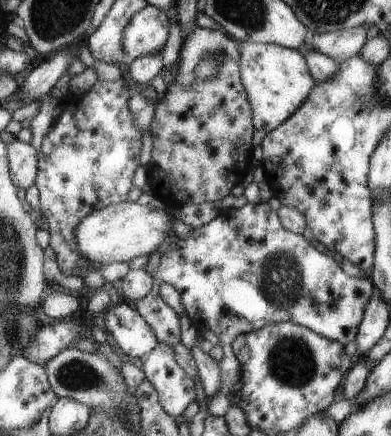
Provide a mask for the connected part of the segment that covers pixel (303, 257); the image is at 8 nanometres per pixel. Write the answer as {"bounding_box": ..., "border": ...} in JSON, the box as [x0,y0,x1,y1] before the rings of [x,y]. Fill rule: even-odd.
{"bounding_box":[131,202,374,417],"border":[[[267,202],[262,203],[245,203],[241,208],[238,209],[226,209],[223,208],[218,211],[217,215],[199,227],[193,227],[186,240],[180,240],[178,238],[174,238],[164,250],[160,253],[160,264],[158,268],[156,268],[156,272],[151,275],[152,279],[152,288],[151,292],[146,296],[143,296],[141,299],[138,299],[136,302],[131,302],[131,306],[133,306],[139,313],[140,316],[143,317],[145,321],[150,325],[152,332],[155,333],[155,337],[158,343],[167,344],[169,347],[172,347],[178,342],[178,316],[171,310],[158,296],[158,286],[160,284],[170,284],[170,286],[174,287],[174,290],[180,294],[181,304],[186,312],[186,316],[189,320],[198,328],[198,331],[202,330],[210,330],[213,332],[219,340],[222,352],[224,353],[221,361],[217,363],[219,367],[219,386],[218,389],[212,396],[209,396],[205,400],[205,410],[208,414],[213,417],[223,417],[224,413],[230,406],[236,405],[239,401],[240,396],[240,387],[239,387],[239,378],[240,378],[240,363],[235,359],[235,356],[232,354],[231,344],[232,341],[238,338],[239,335],[246,335],[247,332],[250,331],[258,331],[260,330],[266,323],[277,323],[282,320],[290,320],[292,324],[300,325],[310,329],[312,332],[318,333],[320,336],[326,337],[331,341],[338,341],[342,344],[348,344],[348,342],[353,341],[355,339],[356,334],[358,334],[359,324],[362,322],[363,318],[363,310],[366,306],[367,302],[371,298],[371,292],[374,291],[374,285],[369,278],[361,278],[361,277],[352,277],[348,278],[342,270],[340,270],[340,266],[330,258],[330,254],[326,256],[326,254],[322,254],[322,250],[318,252],[310,242],[306,242],[300,233],[292,234],[292,232],[285,229],[282,225],[282,221],[279,219],[279,215],[277,211],[273,211],[270,206],[268,206]]]}

